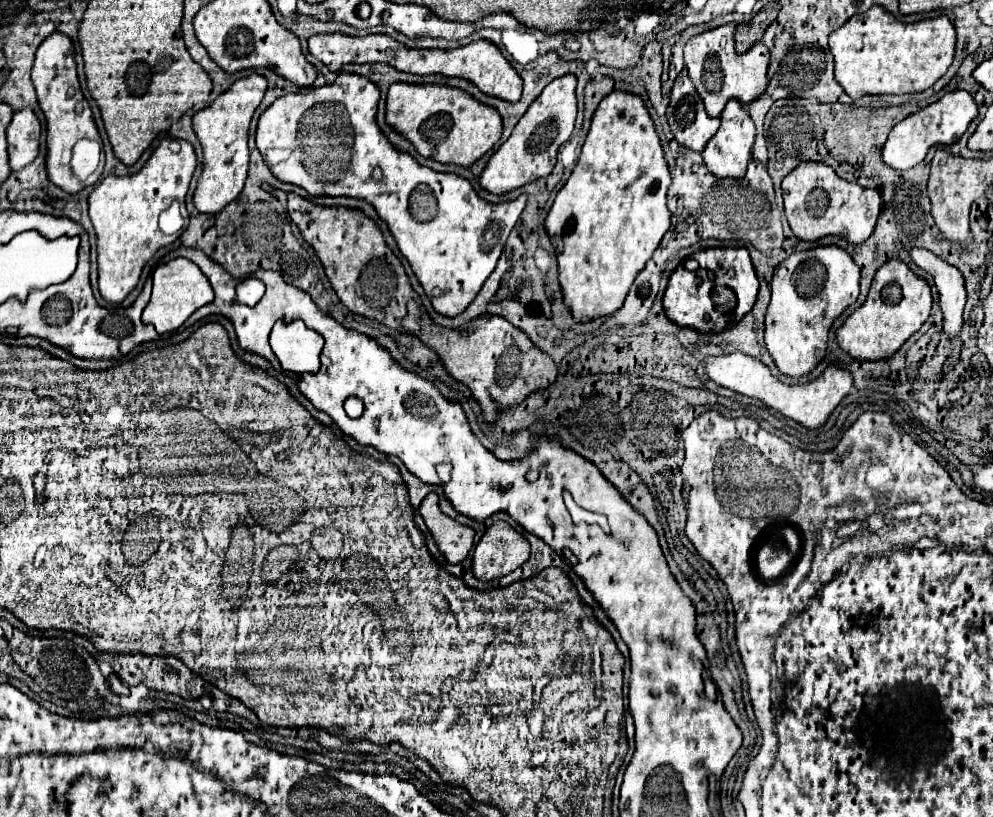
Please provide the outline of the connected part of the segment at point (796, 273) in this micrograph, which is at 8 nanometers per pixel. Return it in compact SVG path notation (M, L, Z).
M819 246L805 252L793 252L775 268L771 282L771 304L765 316L767 350L787 376L809 374L827 350L829 328L837 316L859 296L859 266L839 246Z

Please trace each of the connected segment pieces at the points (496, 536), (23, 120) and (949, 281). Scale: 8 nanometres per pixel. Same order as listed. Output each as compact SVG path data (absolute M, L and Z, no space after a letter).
M495 522L475 546L471 558L473 576L493 580L505 576L529 560L529 542L507 522Z
M27 106L15 110L11 124L7 126L7 148L9 166L13 170L25 168L39 154L39 134L41 126L35 112Z
M913 248L911 252L913 262L929 272L935 280L937 292L939 292L939 306L943 310L943 330L953 338L959 334L961 326L963 326L963 308L967 302L967 294L965 294L965 282L961 272L947 264L945 260L937 258L935 254L931 254L929 250L923 248Z

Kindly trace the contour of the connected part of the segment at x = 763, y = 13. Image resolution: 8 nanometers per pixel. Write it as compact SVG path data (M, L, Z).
M769 2L749 22L737 24L737 30L735 30L735 50L739 54L743 54L755 42L759 42L763 38L765 30L769 28L769 24L777 18L777 12L779 12L779 4L777 2Z

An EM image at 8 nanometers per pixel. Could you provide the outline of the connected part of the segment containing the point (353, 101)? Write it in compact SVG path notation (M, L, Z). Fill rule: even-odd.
M351 72L339 74L333 84L323 88L285 94L261 114L257 126L257 148L263 156L273 148L291 150L289 160L269 166L271 174L281 182L295 184L311 196L351 196L369 202L377 210L379 218L389 226L401 254L407 258L433 308L443 316L457 316L473 302L483 282L495 270L505 240L525 208L527 196L521 194L511 202L489 204L475 194L469 180L457 174L441 174L427 166L419 166L407 152L393 148L381 134L375 122L377 102L379 88L375 88L369 78Z

